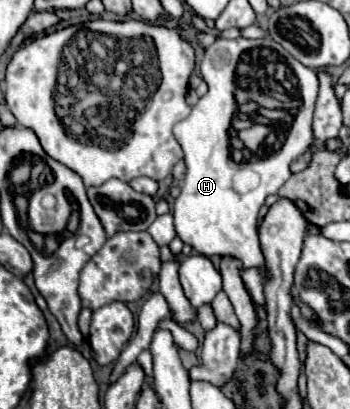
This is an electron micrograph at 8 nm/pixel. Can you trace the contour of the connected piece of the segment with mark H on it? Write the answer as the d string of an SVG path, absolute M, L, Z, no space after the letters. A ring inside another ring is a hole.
M217 39L209 49L205 49L205 57L201 61L201 77L209 85L207 95L203 95L197 105L193 105L191 115L179 121L173 129L179 145L185 151L187 175L181 187L181 195L175 199L175 231L183 243L197 249L201 255L211 257L233 257L241 261L243 269L259 269L263 275L263 283L269 281L269 269L265 265L265 255L261 251L259 233L257 233L257 217L259 209L265 205L269 195L275 195L279 187L293 175L291 165L305 155L313 145L313 107L319 93L319 81L311 67L299 63L289 51L277 45L273 39L253 41L253 39ZM247 49L273 49L277 51L285 63L287 71L293 73L289 83L289 111L293 115L293 123L285 137L285 143L267 157L235 163L229 151L229 127L233 113L237 111L237 101L233 91L235 85L235 69L237 63Z

